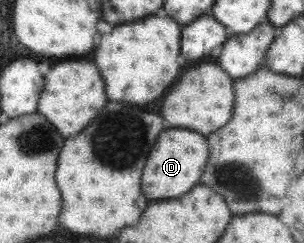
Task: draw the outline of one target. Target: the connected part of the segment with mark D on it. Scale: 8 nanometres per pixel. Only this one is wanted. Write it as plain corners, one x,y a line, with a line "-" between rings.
179,128
167,130
165,134
161,134
157,148
149,156
149,166
145,168
145,194
149,194
149,198
153,200
177,198
187,194
201,178
207,160
209,160
209,152
207,152
205,136

